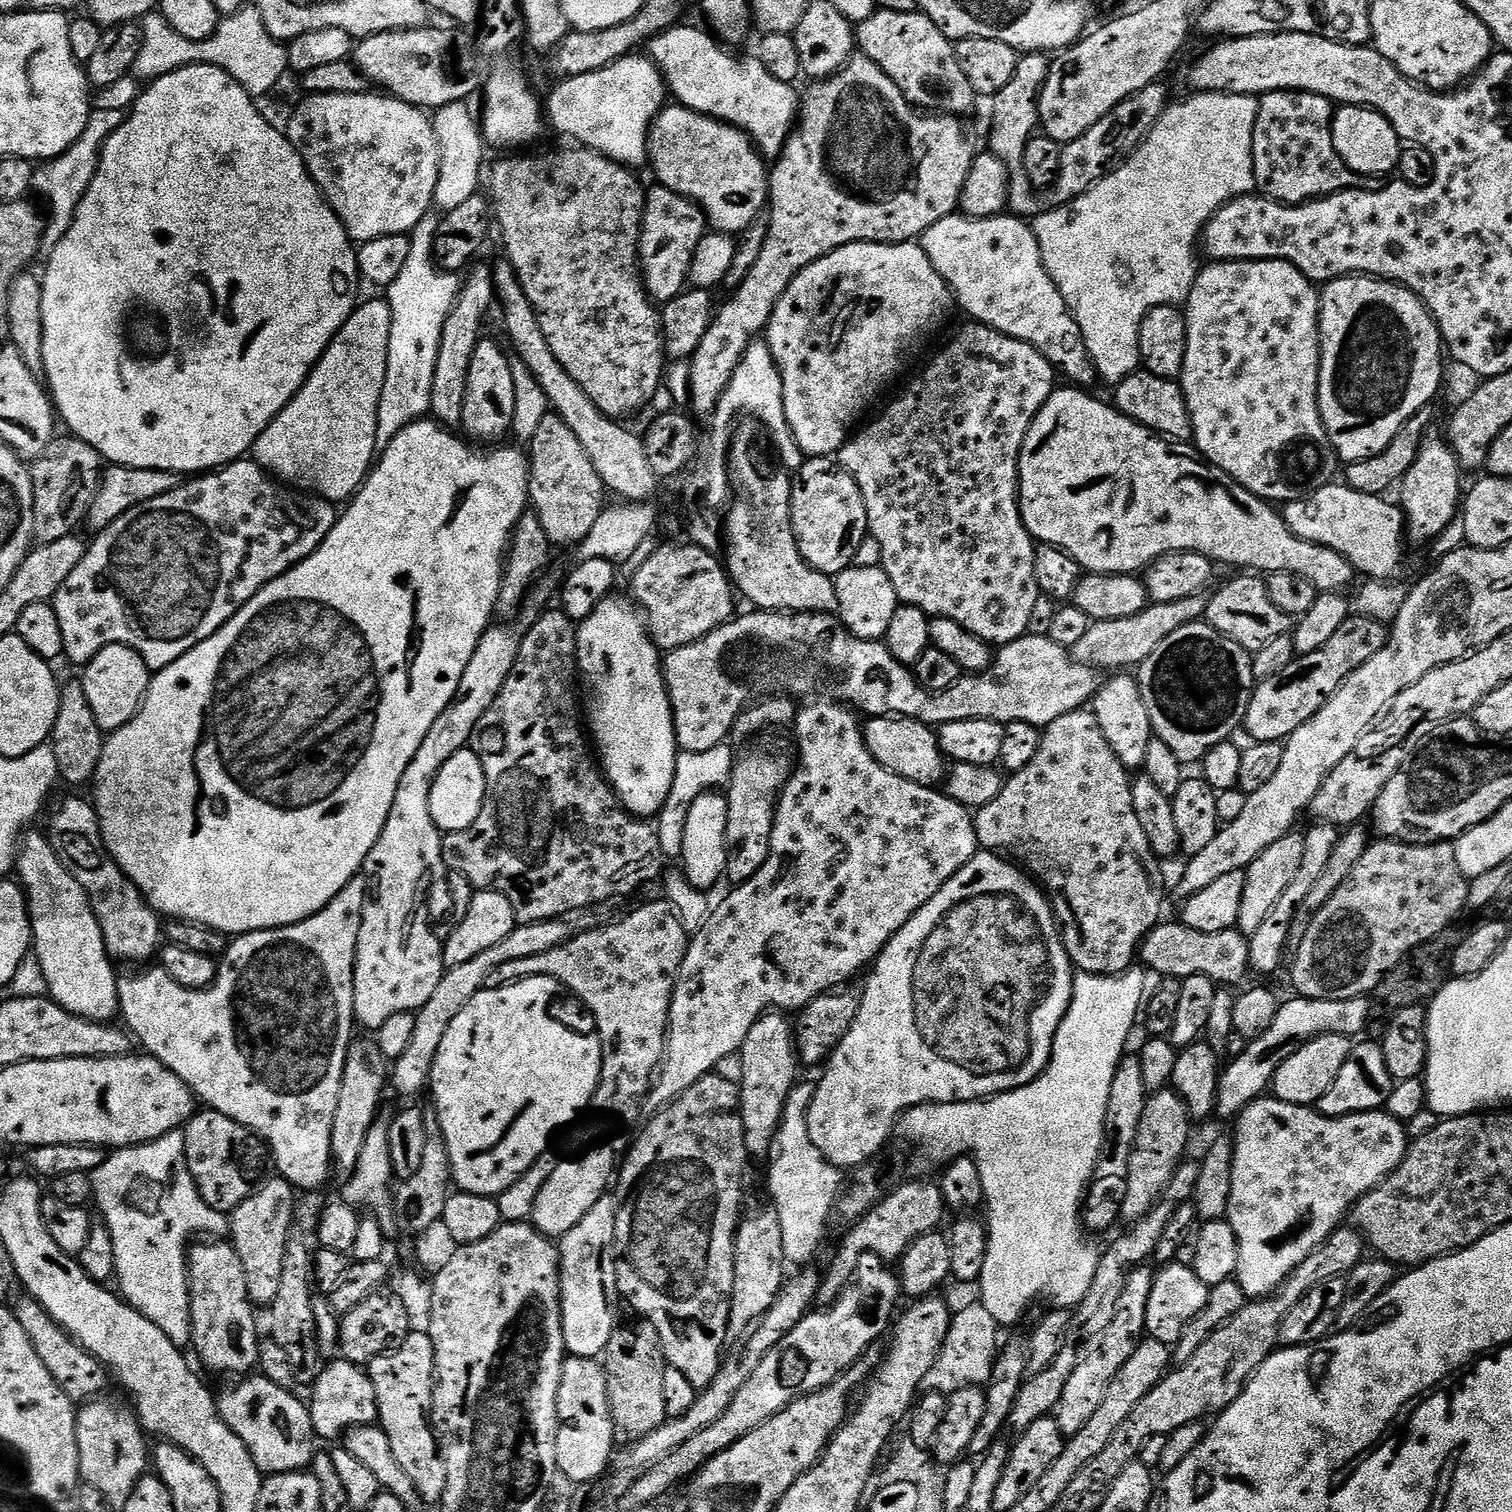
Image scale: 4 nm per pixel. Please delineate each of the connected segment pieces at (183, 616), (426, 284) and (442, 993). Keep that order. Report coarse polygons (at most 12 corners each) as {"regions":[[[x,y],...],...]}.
{"regions":[[[234,460],[95,533],[64,656],[159,670],[320,549],[323,496]],[[440,216],[410,234],[386,290],[392,329],[376,435],[432,411],[445,322],[462,287],[432,258]],[[568,918],[522,924],[445,971],[416,1012],[414,1039],[390,1088],[429,1087],[450,1022],[494,970],[546,954],[574,935]]]}

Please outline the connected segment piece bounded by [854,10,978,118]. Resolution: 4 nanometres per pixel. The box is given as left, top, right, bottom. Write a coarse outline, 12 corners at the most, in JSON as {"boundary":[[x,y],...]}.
{"boundary":[[878,10],[859,51],[915,107],[978,103],[955,43],[923,12]]}

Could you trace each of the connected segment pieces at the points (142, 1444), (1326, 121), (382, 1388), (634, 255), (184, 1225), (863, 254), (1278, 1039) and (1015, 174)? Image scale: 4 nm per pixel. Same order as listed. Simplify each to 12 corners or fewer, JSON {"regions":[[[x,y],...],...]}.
{"regions":[[[127,1403],[76,1413],[80,1479],[123,1510],[149,1471],[149,1437]],[[1259,97],[1256,192],[1304,204],[1380,192],[1334,150],[1331,100]],[[434,1342],[371,1360],[378,1424],[425,1505],[446,1494]],[[583,146],[486,188],[562,370],[613,418],[666,376],[645,185]],[[183,1131],[90,1175],[119,1295],[192,1343],[190,1241],[227,1237]],[[919,243],[847,244],[778,298],[766,343],[808,458],[944,320]],[[1281,1003],[1274,1023],[1221,1071],[1215,1115],[1235,1118],[1278,1066],[1326,1034],[1356,1038],[1373,1005]],[[1021,55],[991,97],[987,147],[1008,167],[1007,211],[1046,208],[1026,178],[1026,142],[1040,122],[1049,57]]]}

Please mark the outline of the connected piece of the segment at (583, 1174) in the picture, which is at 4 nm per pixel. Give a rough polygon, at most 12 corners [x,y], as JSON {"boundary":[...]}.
{"boundary":[[614,1149],[561,1159],[530,1223],[559,1238],[609,1191]]}

